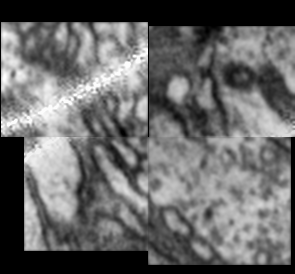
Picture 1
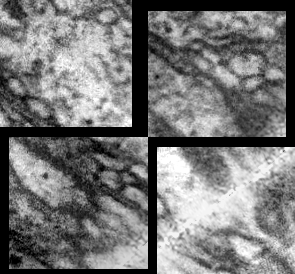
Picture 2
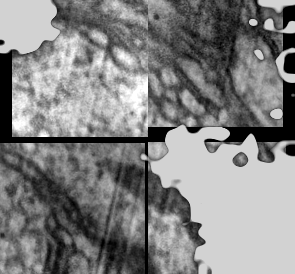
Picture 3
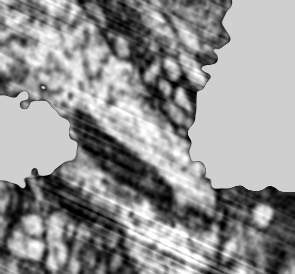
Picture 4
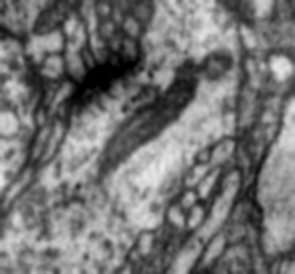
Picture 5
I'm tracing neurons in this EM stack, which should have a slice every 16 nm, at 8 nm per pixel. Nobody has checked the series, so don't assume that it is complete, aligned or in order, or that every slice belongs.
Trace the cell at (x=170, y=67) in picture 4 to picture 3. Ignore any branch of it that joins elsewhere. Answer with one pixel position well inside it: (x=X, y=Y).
(x=170, y=79)

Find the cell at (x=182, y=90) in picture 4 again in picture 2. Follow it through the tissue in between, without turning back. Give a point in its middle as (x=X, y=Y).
(x=136, y=197)

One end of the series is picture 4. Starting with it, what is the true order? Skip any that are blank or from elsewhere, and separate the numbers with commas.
4, 5, 1, 3, 2

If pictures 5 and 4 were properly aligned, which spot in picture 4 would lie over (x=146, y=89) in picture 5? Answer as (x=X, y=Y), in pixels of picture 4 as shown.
(x=126, y=200)

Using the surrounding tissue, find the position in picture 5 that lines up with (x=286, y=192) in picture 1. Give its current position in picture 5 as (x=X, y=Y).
(x=27, y=236)

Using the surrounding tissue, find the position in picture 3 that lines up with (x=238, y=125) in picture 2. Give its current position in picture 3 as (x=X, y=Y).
(x=136, y=250)

